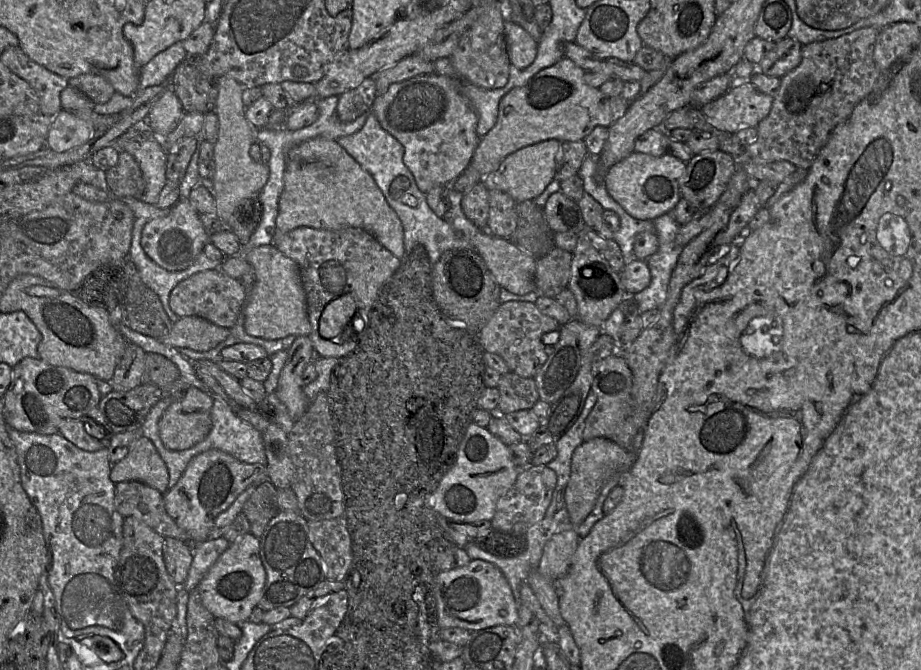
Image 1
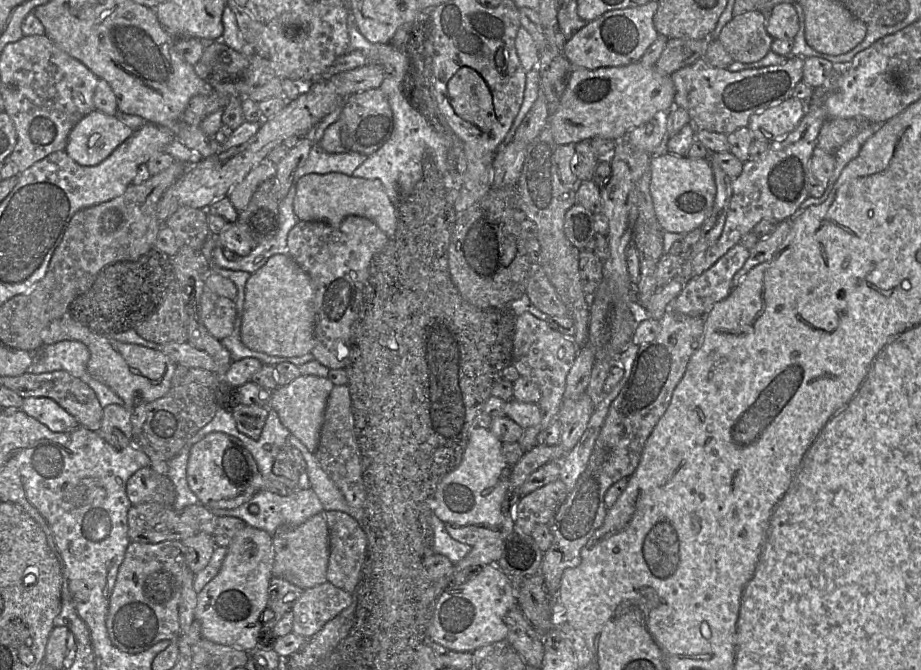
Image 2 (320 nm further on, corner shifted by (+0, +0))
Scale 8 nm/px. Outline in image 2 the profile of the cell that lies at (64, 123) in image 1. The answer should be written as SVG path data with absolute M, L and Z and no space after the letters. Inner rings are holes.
M93 110L72 128L64 151L81 166L96 166L133 132L116 117Z

